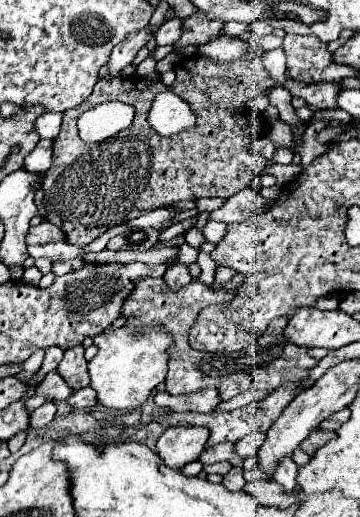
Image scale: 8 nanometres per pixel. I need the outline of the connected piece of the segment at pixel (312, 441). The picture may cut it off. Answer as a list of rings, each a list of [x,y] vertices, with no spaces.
[[[314,430],[304,442],[302,442],[302,452],[306,452],[308,456],[314,456],[316,450],[320,446],[324,446],[328,440],[334,440],[338,434],[330,432],[330,430]]]

